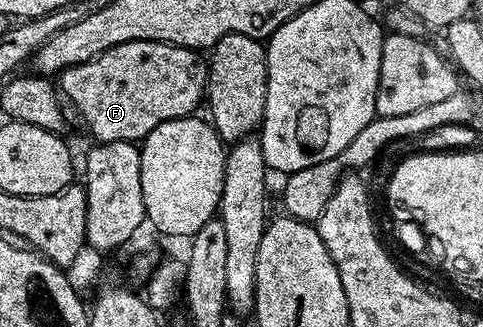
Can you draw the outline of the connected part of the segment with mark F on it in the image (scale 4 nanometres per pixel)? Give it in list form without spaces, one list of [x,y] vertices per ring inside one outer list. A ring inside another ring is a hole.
[[[124,42],[91,62],[60,71],[59,90],[81,113],[97,144],[140,143],[165,122],[188,118],[207,94],[207,70],[198,51],[165,42]]]

